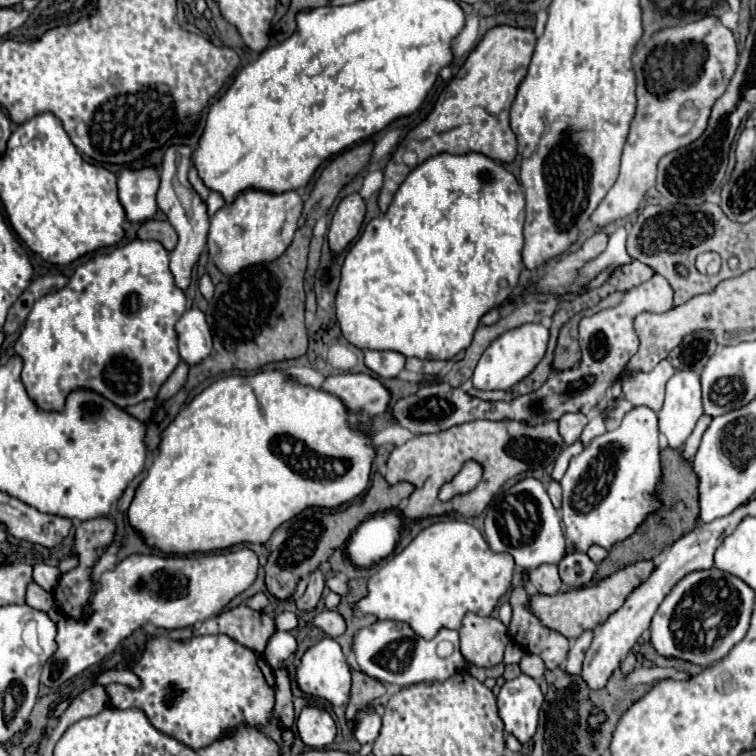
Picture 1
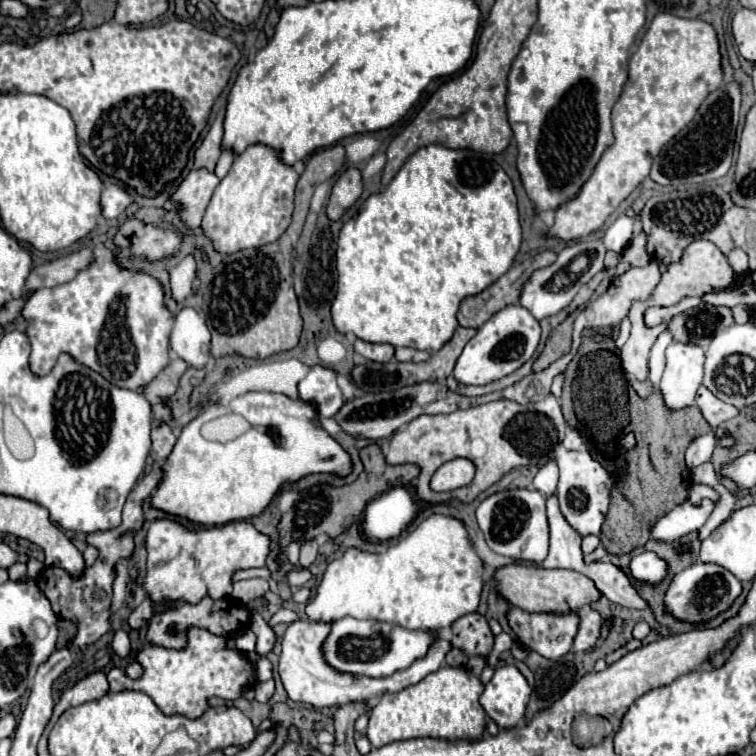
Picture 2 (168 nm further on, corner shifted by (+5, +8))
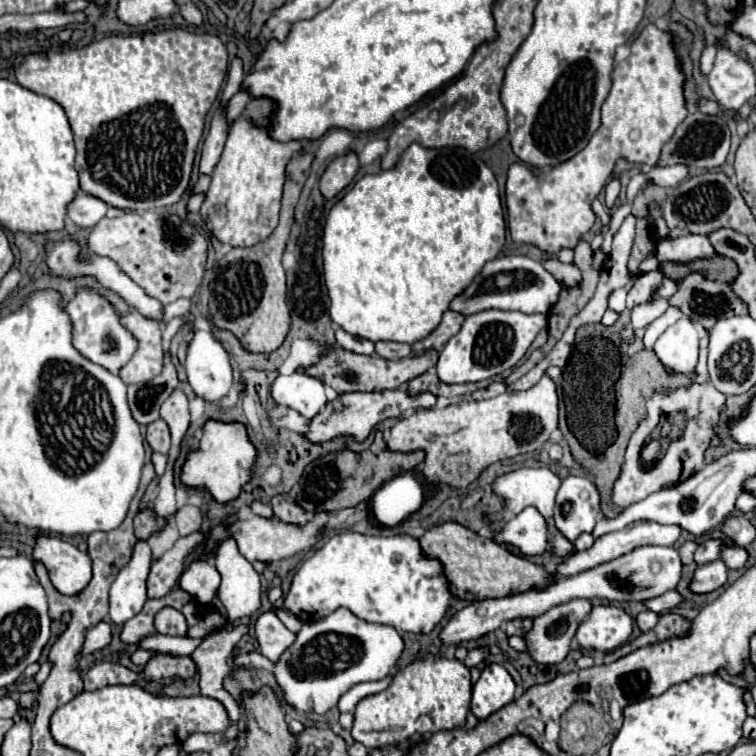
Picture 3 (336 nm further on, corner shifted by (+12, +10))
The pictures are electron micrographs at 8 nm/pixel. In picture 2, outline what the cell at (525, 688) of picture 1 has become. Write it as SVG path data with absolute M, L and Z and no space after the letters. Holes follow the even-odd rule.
M503 665L495 671L493 679L485 685L481 705L485 713L501 727L517 727L525 717L525 707L531 687L515 665Z

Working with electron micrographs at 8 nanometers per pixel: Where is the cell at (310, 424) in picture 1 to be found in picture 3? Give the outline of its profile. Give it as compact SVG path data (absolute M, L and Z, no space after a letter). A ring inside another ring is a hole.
M210 419L202 427L202 439L194 445L180 469L180 483L188 489L204 489L216 503L228 503L240 497L242 487L252 479L258 451L248 437L248 429L240 421L224 423Z

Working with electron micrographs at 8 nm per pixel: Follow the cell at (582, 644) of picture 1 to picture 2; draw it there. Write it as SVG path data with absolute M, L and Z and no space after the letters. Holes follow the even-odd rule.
M585 609L585 615L581 613L581 623L579 623L579 631L573 643L575 651L589 651L597 645L601 633L601 615L593 609Z

